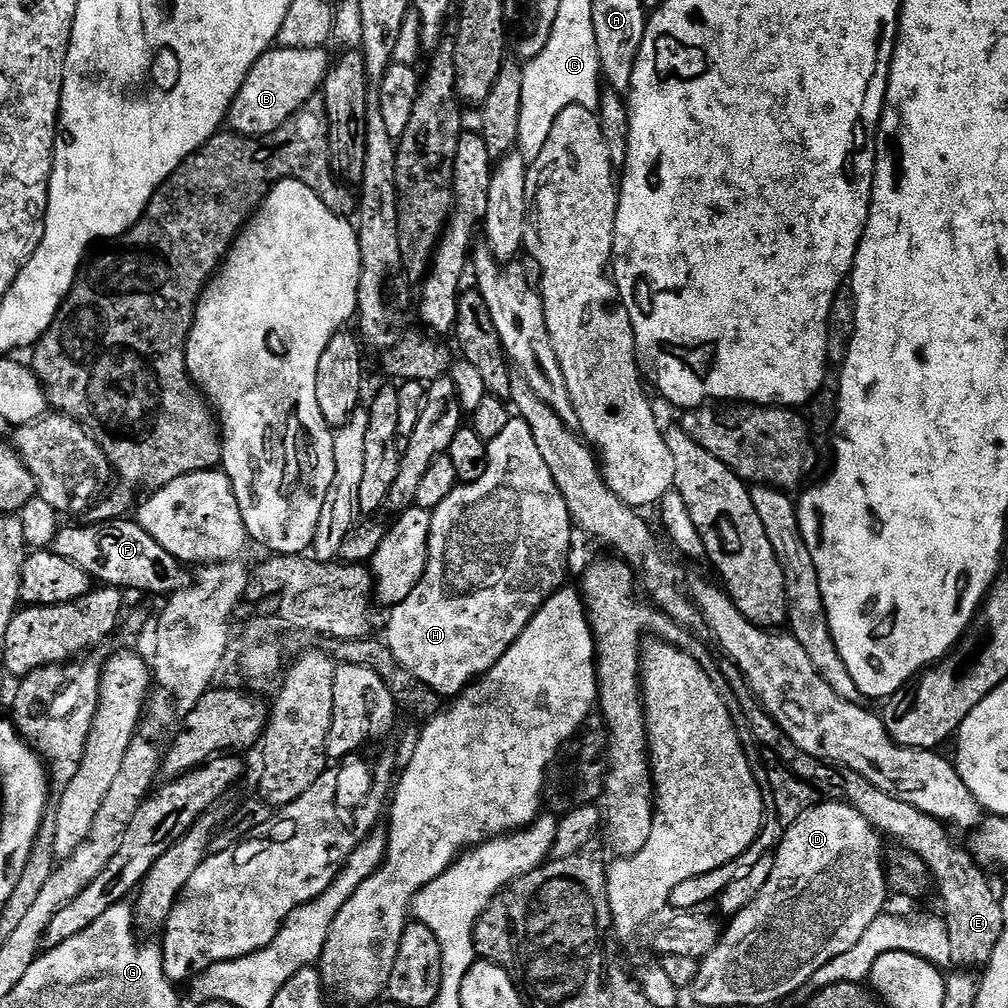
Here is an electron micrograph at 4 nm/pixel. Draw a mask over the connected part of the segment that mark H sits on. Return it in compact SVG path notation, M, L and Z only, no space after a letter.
M509 419L505 429L492 440L487 441L487 445L488 465L482 478L478 478L473 484L460 484L432 512L432 525L428 531L428 561L422 578L401 604L391 605L389 612L392 613L388 616L388 629L382 633L389 650L394 654L394 658L398 658L400 665L432 688L441 698L459 697L472 681L480 679L500 661L502 654L506 654L508 647L518 639L525 626L532 621L536 610L544 605L548 597L560 591L565 583L564 571L568 568L568 551L572 548L572 532L574 533L572 519L554 478L550 478L550 469L546 467L546 462L542 462L542 453L534 443L534 434L527 420Z

